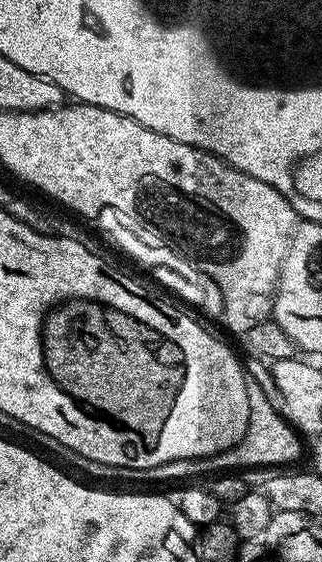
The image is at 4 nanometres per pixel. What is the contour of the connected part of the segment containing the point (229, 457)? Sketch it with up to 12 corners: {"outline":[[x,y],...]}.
{"outline":[[246,376],[247,431],[224,453],[132,469],[74,456],[98,482],[153,487],[260,465],[289,467],[301,441],[270,390]]}

